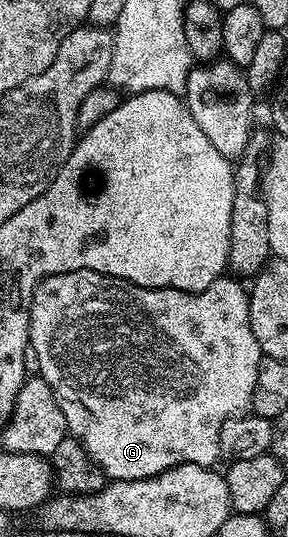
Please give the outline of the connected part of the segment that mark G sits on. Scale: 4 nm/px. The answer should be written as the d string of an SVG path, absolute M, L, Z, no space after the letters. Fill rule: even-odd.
M74 270L73 272L65 272L64 274L54 274L48 278L43 278L36 286L34 294L32 294L31 302L31 330L30 330L30 345L37 352L38 363L40 364L40 372L38 377L44 378L48 384L51 385L51 390L55 393L55 397L59 399L60 403L66 404L68 407L80 406L81 409L73 414L74 421L70 423L69 430L74 438L78 440L85 448L85 452L98 464L99 469L103 471L104 475L108 479L116 482L124 482L125 480L141 480L142 478L152 478L157 476L163 470L168 470L174 466L180 466L188 462L189 464L197 464L198 466L214 467L215 461L221 457L220 449L220 434L222 432L222 425L225 424L230 418L237 418L242 415L244 411L250 407L251 397L253 392L257 388L257 376L259 375L259 369L264 364L265 355L263 349L257 344L257 336L253 336L253 328L249 324L249 304L251 303L248 291L245 286L242 286L239 282L240 279L235 276L224 276L213 280L213 284L209 284L209 288L205 288L201 292L196 294L190 294L184 290L150 290L144 286L138 286L132 282L126 282L123 278L110 278L108 274L102 274L101 272L93 272L92 270Z

